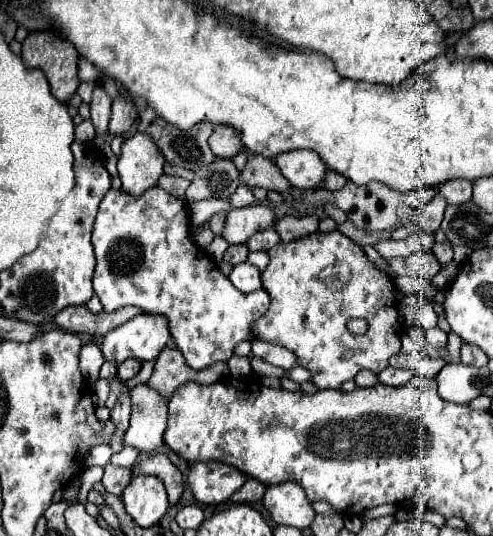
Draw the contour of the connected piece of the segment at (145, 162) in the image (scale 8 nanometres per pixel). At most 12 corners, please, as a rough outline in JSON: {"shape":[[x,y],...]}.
{"shape":[[149,135],[123,141],[117,171],[137,197],[155,187],[165,157]]}

